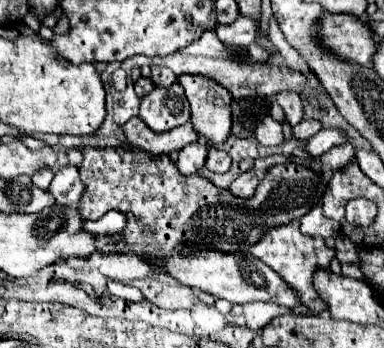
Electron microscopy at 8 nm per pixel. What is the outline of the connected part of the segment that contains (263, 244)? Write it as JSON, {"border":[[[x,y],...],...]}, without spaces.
{"border":[[[294,220],[290,224],[284,224],[284,226],[278,226],[278,228],[272,228],[270,232],[266,232],[254,246],[250,246],[250,254],[254,254],[254,258],[266,262],[266,266],[270,266],[274,272],[278,272],[298,292],[302,304],[312,314],[320,314],[326,310],[326,306],[322,304],[322,300],[318,298],[318,294],[312,286],[312,274],[318,268],[328,268],[330,260],[334,256],[334,250],[324,244],[324,238],[304,236],[300,232],[300,222]]]}

